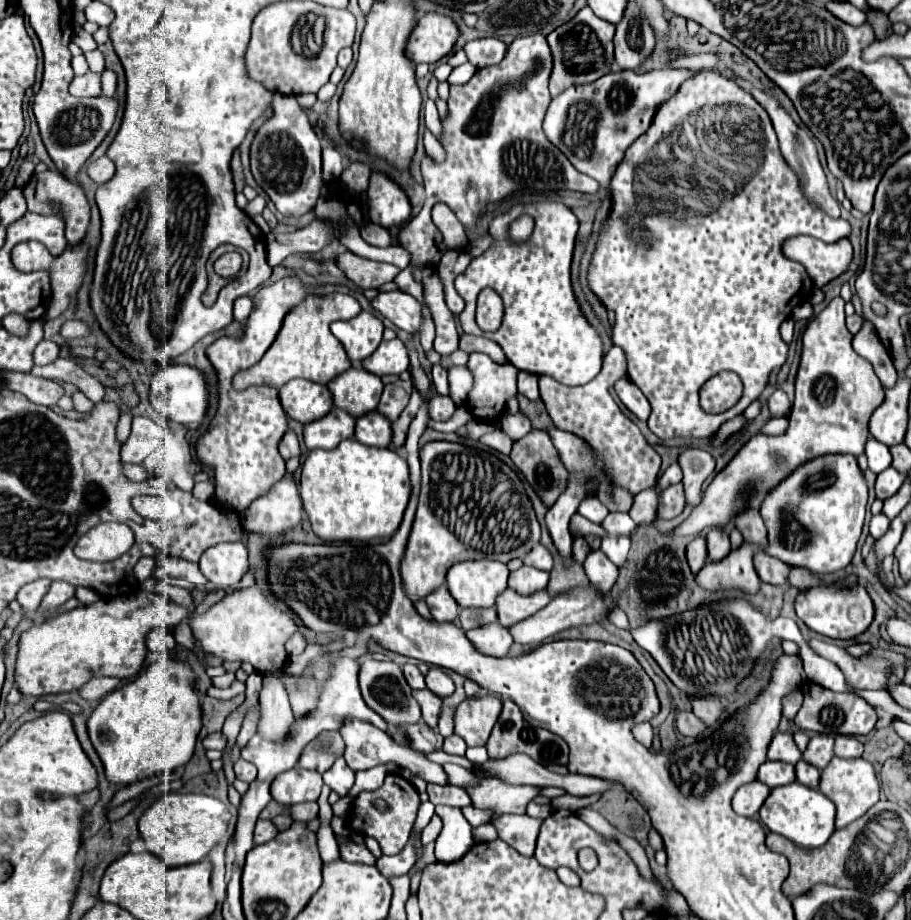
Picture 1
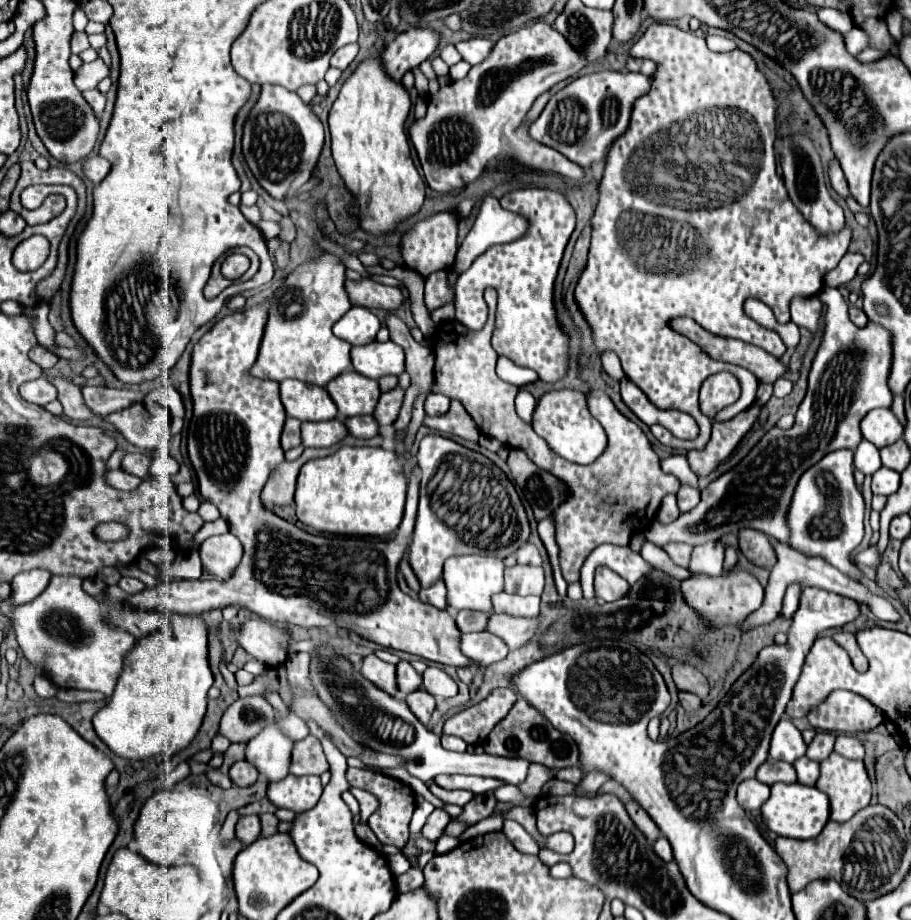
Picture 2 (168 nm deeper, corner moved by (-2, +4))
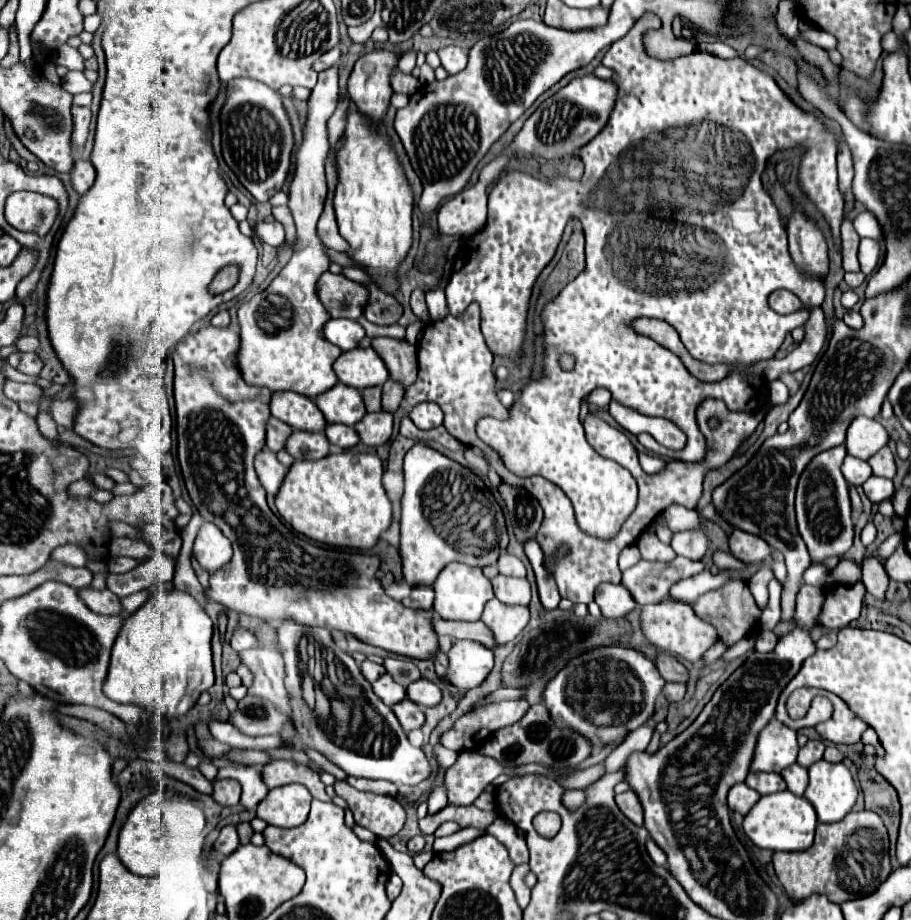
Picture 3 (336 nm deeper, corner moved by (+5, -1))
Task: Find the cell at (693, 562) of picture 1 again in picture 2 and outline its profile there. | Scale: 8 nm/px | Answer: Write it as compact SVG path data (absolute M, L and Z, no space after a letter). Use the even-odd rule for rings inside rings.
M671 542L671 544L665 544L663 550L671 556L671 560L673 560L675 564L687 568L689 556L691 556L691 546L689 546L689 544L675 544L675 542Z

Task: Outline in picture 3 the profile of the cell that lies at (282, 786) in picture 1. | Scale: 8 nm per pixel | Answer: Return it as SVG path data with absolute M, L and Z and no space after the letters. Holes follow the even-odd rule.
M284 785L270 789L268 797L256 807L256 815L268 825L298 827L308 819L312 795L304 785Z

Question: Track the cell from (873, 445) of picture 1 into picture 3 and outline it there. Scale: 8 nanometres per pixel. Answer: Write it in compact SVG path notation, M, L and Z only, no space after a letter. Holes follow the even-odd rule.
M846 455L844 463L842 463L842 473L846 477L846 481L850 485L862 485L870 475L872 475L872 469L868 465L868 461L862 461L862 459L856 459L852 455Z

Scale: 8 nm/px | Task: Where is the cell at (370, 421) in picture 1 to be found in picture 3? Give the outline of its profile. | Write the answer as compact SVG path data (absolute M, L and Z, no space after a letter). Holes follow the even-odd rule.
M328 423L324 433L326 433L326 437L328 437L330 443L334 443L334 445L338 445L338 447L342 447L342 449L350 449L350 447L354 447L354 445L360 441L356 429L350 427L350 425Z

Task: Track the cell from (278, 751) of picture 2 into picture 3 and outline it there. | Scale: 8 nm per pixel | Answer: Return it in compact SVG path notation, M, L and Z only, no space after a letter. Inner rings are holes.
M228 765L228 767L222 767L218 771L218 777L232 777L232 779L238 779L240 785L242 785L242 799L240 803L246 807L246 809L252 809L254 805L258 805L266 795L268 795L268 787L264 785L264 779L260 777L260 769L262 765Z

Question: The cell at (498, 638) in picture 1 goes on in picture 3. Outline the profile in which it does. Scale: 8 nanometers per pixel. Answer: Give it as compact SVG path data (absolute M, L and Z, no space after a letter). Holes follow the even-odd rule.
M456 641L448 659L448 681L462 689L478 687L494 667L494 653L476 641Z

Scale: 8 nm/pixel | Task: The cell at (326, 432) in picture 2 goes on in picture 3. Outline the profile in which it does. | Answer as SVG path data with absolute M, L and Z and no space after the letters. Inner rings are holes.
M294 431L286 443L286 451L294 459L322 459L328 455L328 439L324 433Z

